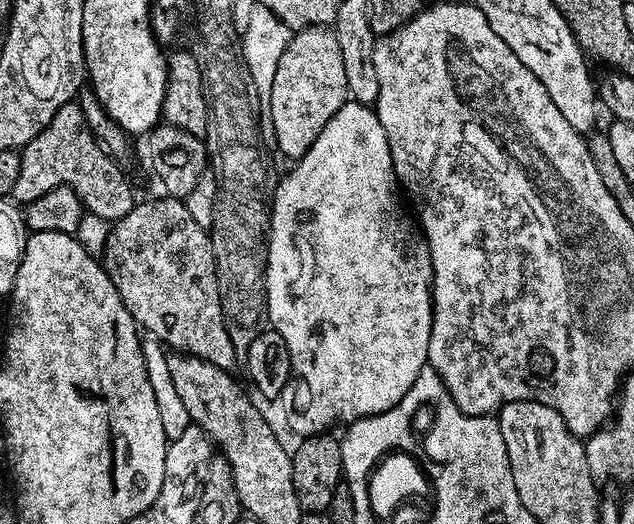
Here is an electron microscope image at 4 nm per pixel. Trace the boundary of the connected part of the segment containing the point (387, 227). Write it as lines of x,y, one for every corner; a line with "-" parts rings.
347,100
341,107
341,111
337,111
337,115
333,115
333,119
329,119
329,123
325,123
325,127
321,131
321,135
317,135
317,139
309,147
309,151
305,151
303,157
298,158
294,162
295,165
287,174
278,178
275,187
275,197
271,201
271,232
267,235
267,311
266,320
269,322
270,328
274,332
281,335
281,339
285,339
285,347
289,347
289,355
291,356
291,375
293,380
289,385
289,397
291,393
291,405
295,408
295,413
291,413
287,417
287,425
295,433
300,433
300,438
306,439
316,435
326,434
331,431
334,425
350,423
359,420
360,417
372,417
378,413
390,413
391,408
399,403
399,400
406,397
410,389
415,388
415,381
428,368
429,362
429,335
431,334
431,324
433,323
433,315
431,314
431,256
429,255
429,247
427,246
427,238
422,236
417,228
416,222
409,214
403,210
403,205
399,202
399,193
401,194
401,186
398,177
395,176
395,168
393,167
393,159
389,151
389,139
385,139
385,127
381,127
381,119
375,114
374,108
370,105
362,105
359,101

